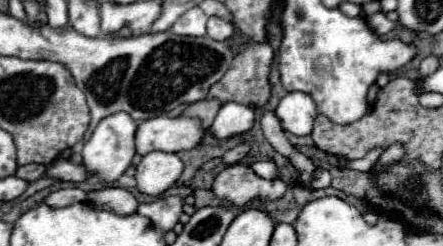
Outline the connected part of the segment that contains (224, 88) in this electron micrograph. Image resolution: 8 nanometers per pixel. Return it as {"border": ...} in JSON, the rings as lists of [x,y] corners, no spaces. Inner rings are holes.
{"border":[[[252,42],[252,44],[236,44],[236,56],[232,58],[232,68],[210,88],[208,98],[220,98],[222,102],[238,102],[238,104],[254,104],[254,106],[264,106],[270,98],[268,90],[268,74],[270,74],[270,64],[272,64],[274,52],[266,42]],[[244,86],[248,88],[248,96],[244,92]],[[258,92],[262,94],[258,96]]]}

